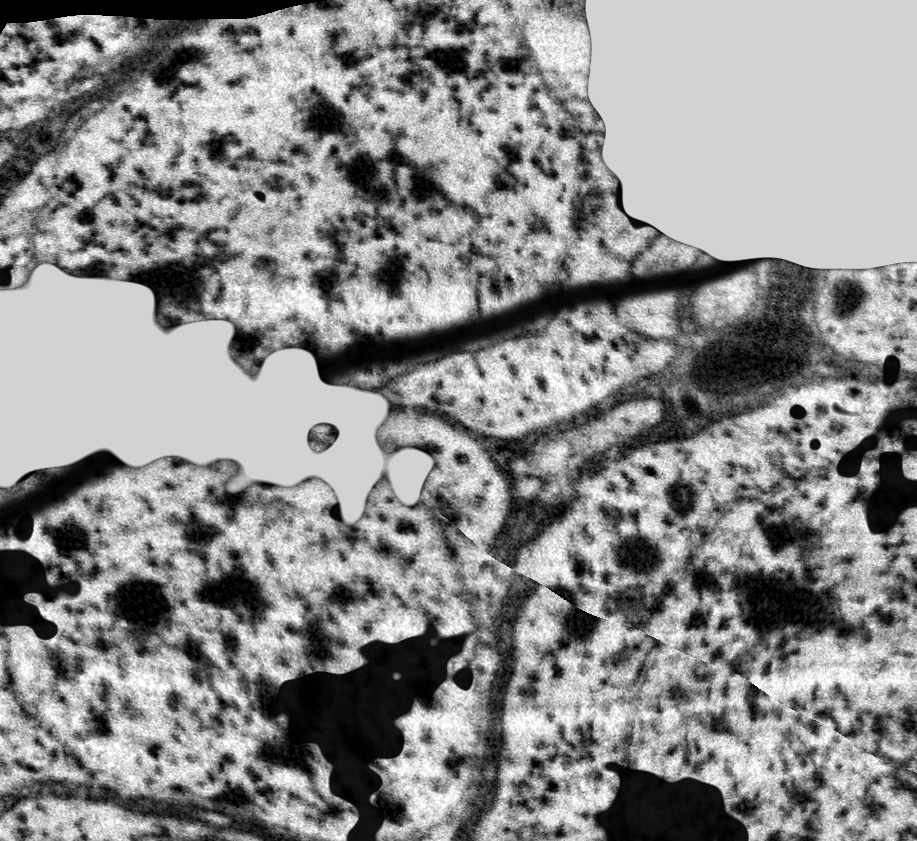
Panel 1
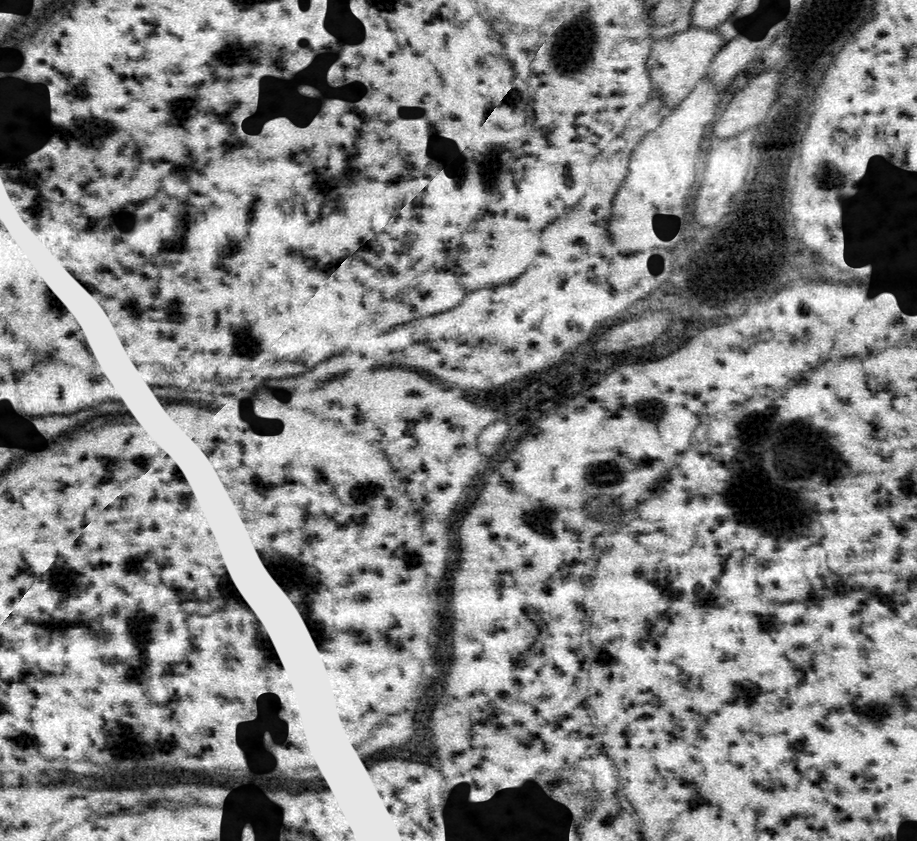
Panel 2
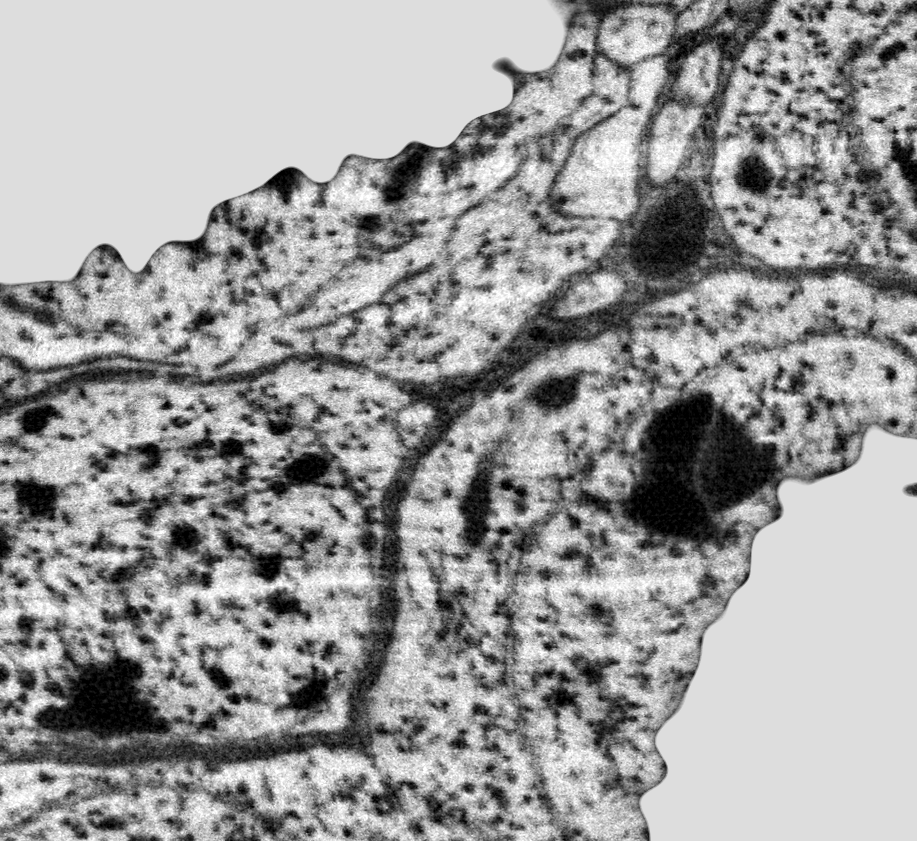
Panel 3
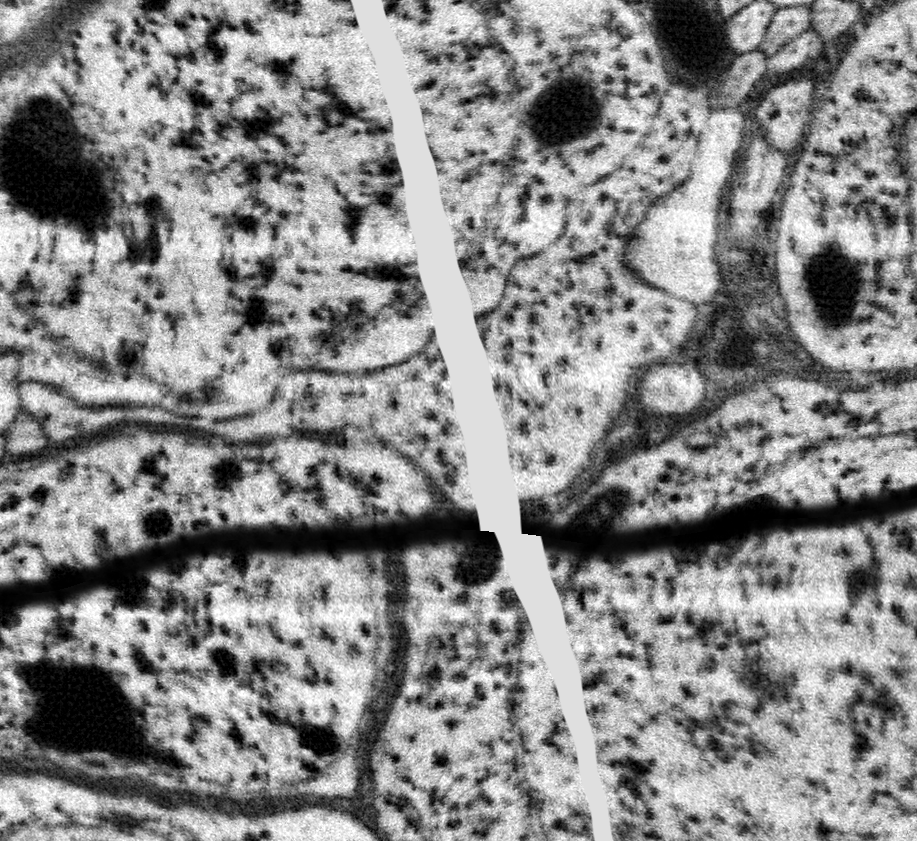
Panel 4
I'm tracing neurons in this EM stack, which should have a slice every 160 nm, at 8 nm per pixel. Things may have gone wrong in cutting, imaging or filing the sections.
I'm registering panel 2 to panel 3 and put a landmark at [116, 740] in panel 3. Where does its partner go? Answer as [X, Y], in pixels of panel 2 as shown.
[139, 780]

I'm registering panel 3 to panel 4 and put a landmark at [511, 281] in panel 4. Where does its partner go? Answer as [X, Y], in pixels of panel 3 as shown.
[444, 230]

